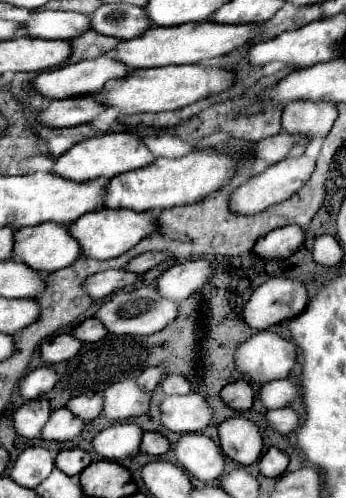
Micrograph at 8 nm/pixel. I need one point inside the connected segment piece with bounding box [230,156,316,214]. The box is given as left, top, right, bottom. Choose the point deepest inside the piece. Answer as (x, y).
(278, 182)

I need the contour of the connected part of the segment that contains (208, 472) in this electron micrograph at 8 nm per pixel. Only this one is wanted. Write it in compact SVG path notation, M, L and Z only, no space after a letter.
M182 434L174 444L178 464L202 482L214 482L222 476L224 456L204 434Z

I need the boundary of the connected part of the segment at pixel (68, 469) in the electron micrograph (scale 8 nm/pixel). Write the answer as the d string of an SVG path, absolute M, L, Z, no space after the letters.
M80 448L62 450L62 452L56 456L56 468L62 470L64 474L68 474L68 476L80 474L90 462L92 462L90 454L84 452L84 450L80 450Z

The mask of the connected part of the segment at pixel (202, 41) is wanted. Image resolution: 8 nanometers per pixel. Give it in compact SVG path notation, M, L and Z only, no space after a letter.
M190 22L184 26L172 28L150 28L142 36L132 40L120 40L118 46L108 52L114 60L126 64L128 68L156 68L156 66L170 66L170 64L196 64L204 58L214 58L228 54L258 34L254 24L246 26L218 26L216 22Z

